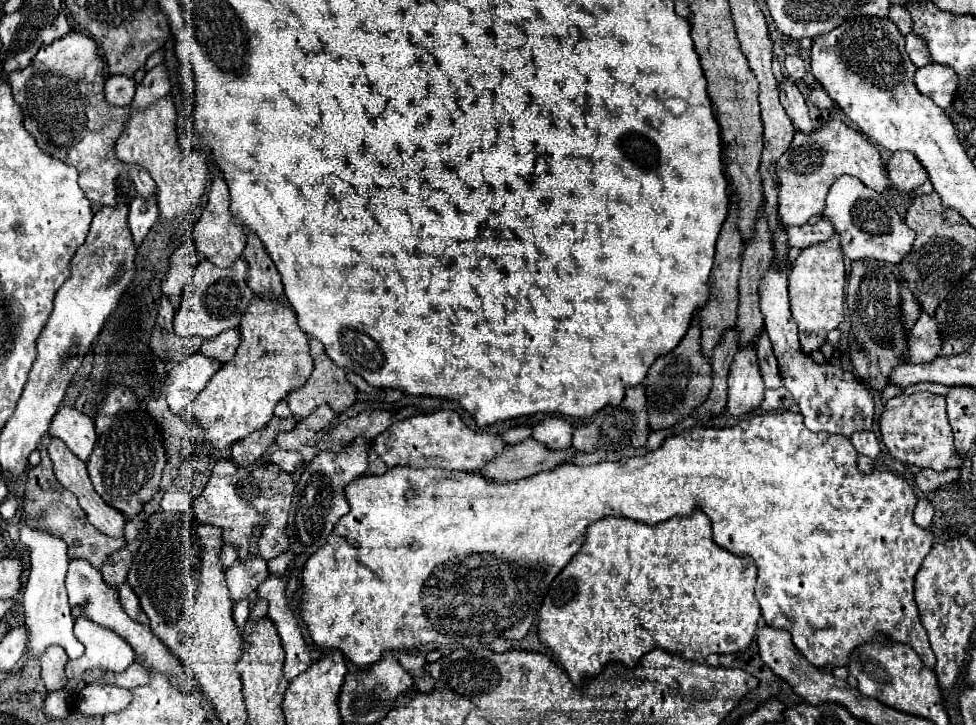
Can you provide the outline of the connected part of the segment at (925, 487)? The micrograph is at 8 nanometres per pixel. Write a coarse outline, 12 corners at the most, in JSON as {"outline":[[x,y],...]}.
{"outline":[[922,469],[914,483],[920,491],[934,491],[960,475],[958,469],[944,473]]}

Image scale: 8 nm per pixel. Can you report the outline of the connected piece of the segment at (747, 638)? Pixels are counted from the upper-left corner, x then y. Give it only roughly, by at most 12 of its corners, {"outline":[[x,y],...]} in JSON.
{"outline":[[702,511],[606,517],[538,639],[576,687],[752,643],[754,561]]}

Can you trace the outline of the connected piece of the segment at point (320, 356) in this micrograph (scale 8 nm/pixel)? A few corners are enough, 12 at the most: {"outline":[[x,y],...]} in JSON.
{"outline":[[308,339],[314,371],[288,395],[296,419],[316,407],[336,413],[356,401],[358,389],[346,369],[326,357],[318,339]]}

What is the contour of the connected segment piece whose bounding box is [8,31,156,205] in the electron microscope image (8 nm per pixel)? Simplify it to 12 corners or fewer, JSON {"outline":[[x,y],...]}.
{"outline":[[70,31],[8,77],[38,147],[94,205],[156,193],[116,159],[130,107]]}

